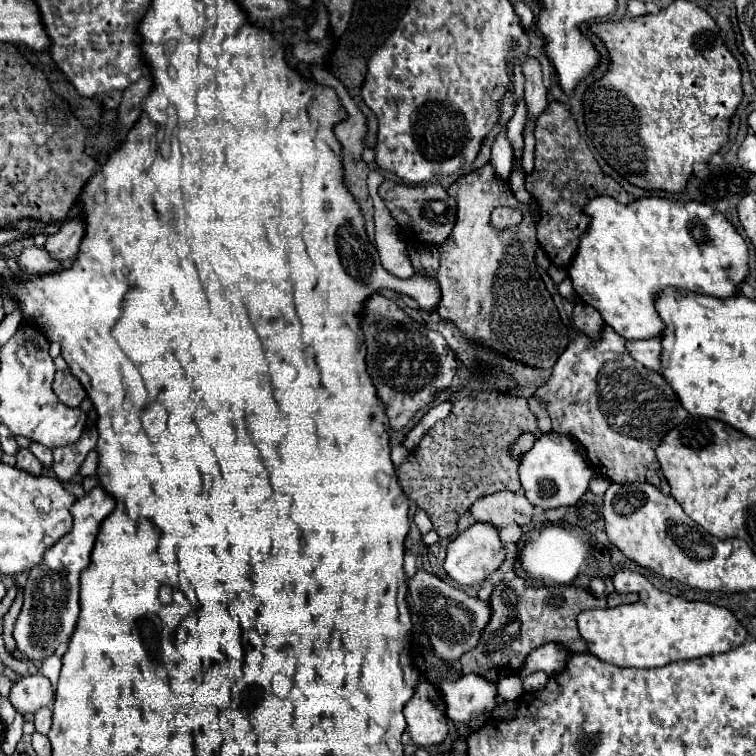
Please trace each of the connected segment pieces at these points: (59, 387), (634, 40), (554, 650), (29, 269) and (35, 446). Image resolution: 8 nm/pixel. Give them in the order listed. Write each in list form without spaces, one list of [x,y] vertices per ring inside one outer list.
[[[58,371],[52,387],[54,387],[56,397],[68,407],[78,407],[82,403],[82,399],[86,397],[84,387],[80,385],[80,381],[74,375],[70,375],[70,371]]]
[[[674,1],[672,5],[664,7],[660,13],[656,15],[644,15],[644,17],[636,17],[636,19],[622,19],[622,21],[604,21],[604,23],[594,23],[590,27],[592,33],[598,35],[598,39],[604,43],[610,59],[608,59],[608,71],[598,77],[594,83],[588,85],[588,89],[584,91],[582,97],[582,105],[584,105],[584,123],[586,123],[586,135],[590,137],[592,145],[596,147],[596,151],[602,155],[602,159],[616,169],[624,179],[628,179],[632,185],[638,185],[642,189],[664,189],[670,193],[682,191],[686,187],[686,179],[692,175],[692,165],[694,163],[708,163],[710,157],[714,153],[718,153],[718,149],[722,145],[728,143],[728,127],[730,127],[730,117],[734,115],[736,107],[740,105],[744,93],[742,93],[742,73],[740,73],[740,65],[734,59],[734,55],[728,51],[728,47],[724,45],[722,37],[720,37],[720,29],[714,23],[714,19],[700,9],[698,5],[690,3],[690,1]]]
[[[540,647],[540,651],[532,651],[528,655],[528,663],[524,663],[524,671],[520,671],[520,679],[528,677],[532,671],[544,671],[548,675],[554,675],[556,671],[564,669],[566,659],[570,657],[566,647]]]
[[[28,247],[22,251],[20,259],[18,259],[18,267],[20,267],[20,275],[24,275],[24,279],[34,277],[38,273],[48,273],[60,267],[60,263],[56,263],[42,247]]]
[[[32,443],[28,449],[32,451],[32,455],[34,455],[44,467],[50,467],[50,465],[52,465],[52,451],[50,451],[48,447],[44,447],[44,445],[40,445],[40,443]]]

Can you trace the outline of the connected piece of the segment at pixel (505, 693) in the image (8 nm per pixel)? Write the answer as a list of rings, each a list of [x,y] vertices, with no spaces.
[[[508,675],[508,677],[500,679],[496,687],[498,690],[497,696],[502,702],[516,701],[524,693],[518,675]]]

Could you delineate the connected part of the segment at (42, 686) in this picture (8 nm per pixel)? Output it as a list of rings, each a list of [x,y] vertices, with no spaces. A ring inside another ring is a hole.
[[[36,673],[32,677],[22,677],[12,685],[8,695],[16,711],[36,713],[40,707],[50,707],[54,703],[54,687],[48,677]]]

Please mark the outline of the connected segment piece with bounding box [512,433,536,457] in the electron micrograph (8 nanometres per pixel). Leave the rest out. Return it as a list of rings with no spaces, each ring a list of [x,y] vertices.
[[[524,433],[524,435],[514,443],[514,447],[512,447],[512,455],[518,457],[520,453],[528,451],[528,449],[534,445],[534,441],[536,441],[536,437],[532,437],[532,433]]]

